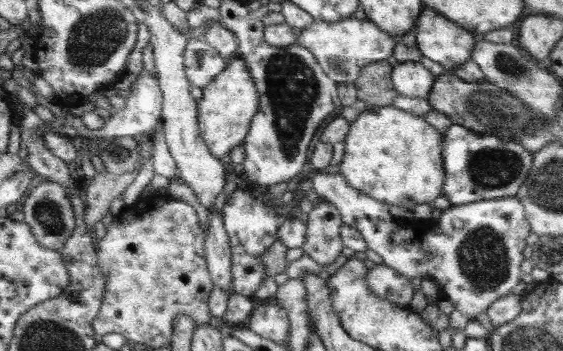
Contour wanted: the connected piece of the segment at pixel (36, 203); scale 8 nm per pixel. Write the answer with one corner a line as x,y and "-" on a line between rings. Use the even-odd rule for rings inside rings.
38,180
20,207
24,213
23,220
32,227
34,237
42,245
59,252
77,228
73,203
67,193
69,191
62,184

